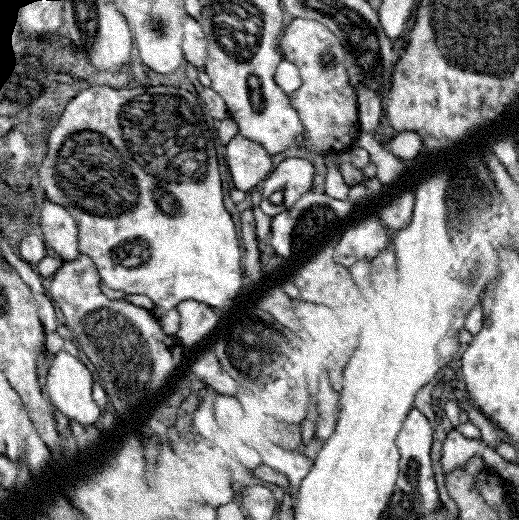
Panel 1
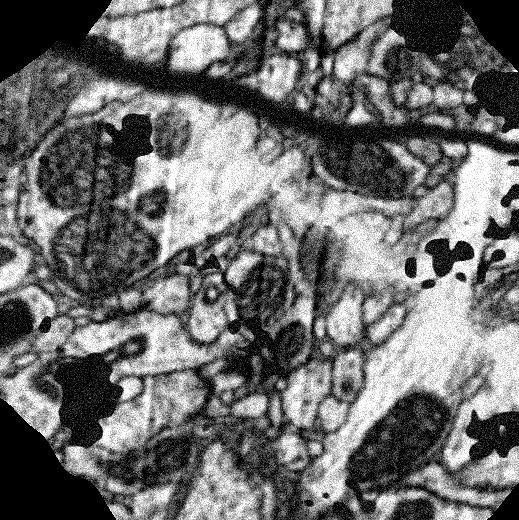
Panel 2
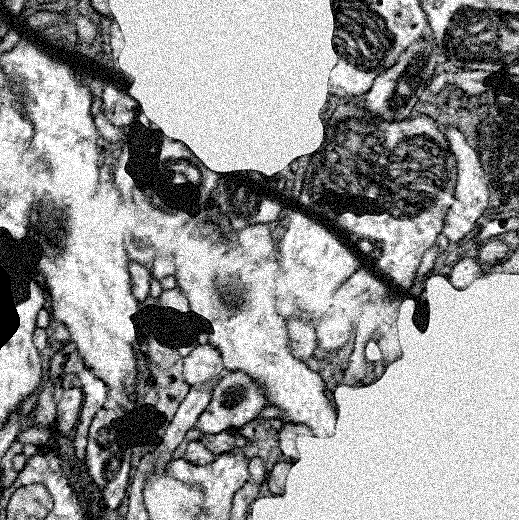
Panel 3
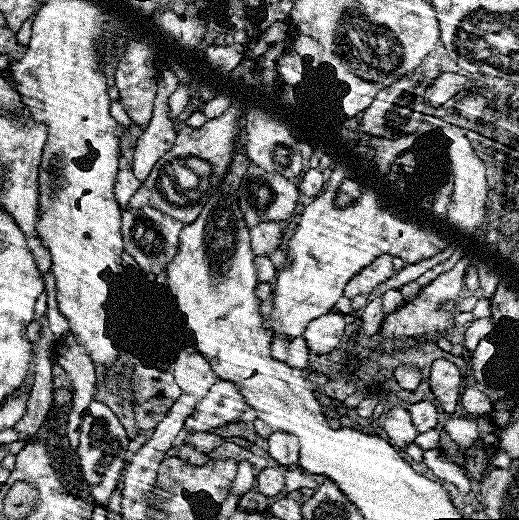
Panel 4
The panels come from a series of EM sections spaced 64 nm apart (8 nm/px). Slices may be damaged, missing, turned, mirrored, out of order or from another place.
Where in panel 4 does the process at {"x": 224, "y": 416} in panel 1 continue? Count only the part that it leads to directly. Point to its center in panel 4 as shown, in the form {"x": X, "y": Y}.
{"x": 284, "y": 449}

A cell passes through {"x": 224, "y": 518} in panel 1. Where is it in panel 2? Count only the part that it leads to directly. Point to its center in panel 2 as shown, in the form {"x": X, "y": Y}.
{"x": 445, "y": 95}

